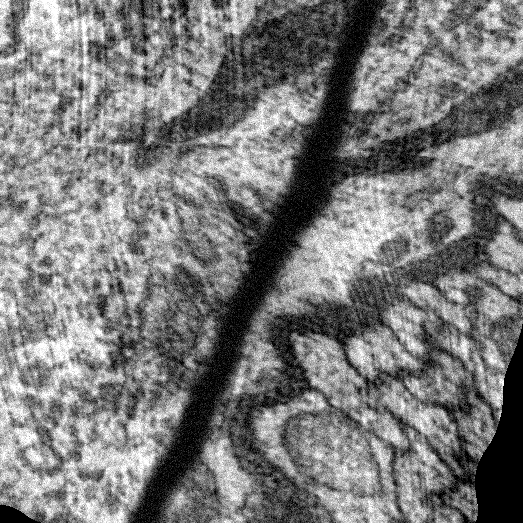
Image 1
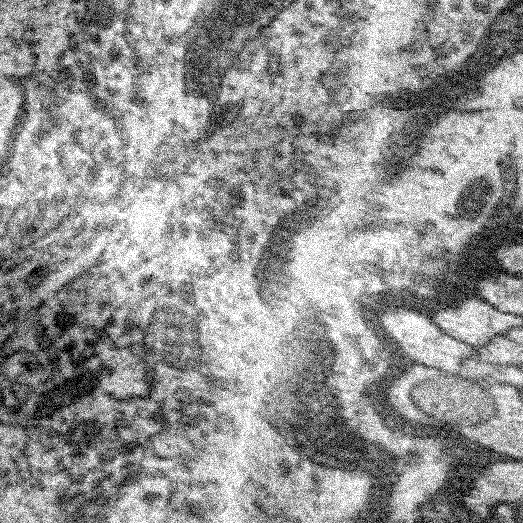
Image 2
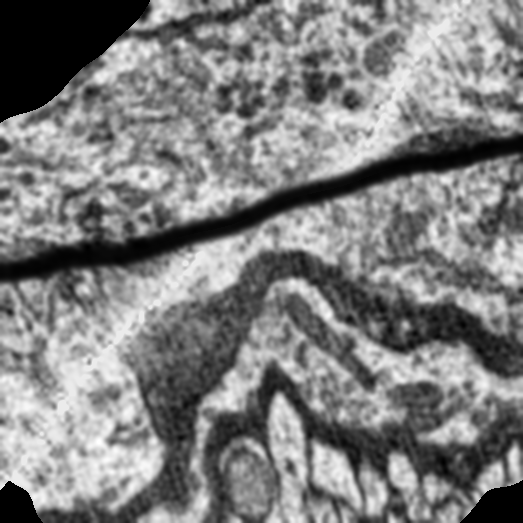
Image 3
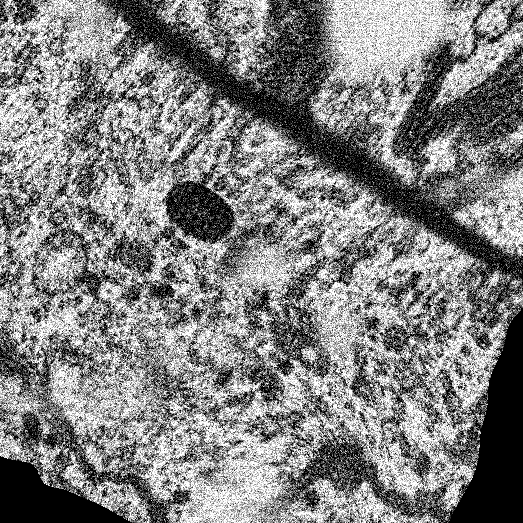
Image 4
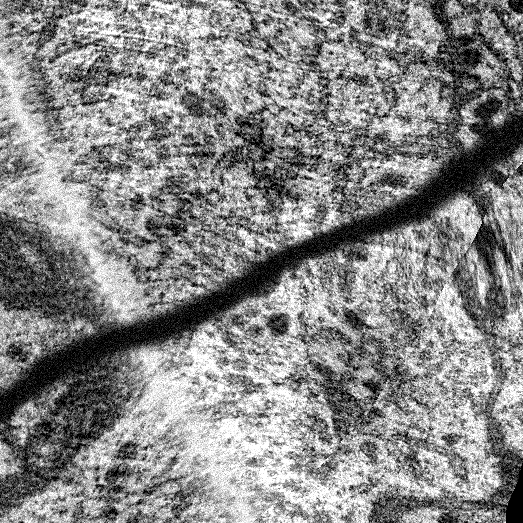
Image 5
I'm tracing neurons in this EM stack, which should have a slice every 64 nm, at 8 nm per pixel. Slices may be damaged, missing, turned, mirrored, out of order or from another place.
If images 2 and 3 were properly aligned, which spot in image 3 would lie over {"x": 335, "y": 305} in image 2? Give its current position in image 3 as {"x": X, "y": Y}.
{"x": 253, "y": 341}

